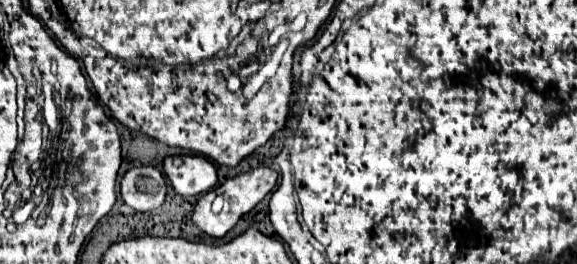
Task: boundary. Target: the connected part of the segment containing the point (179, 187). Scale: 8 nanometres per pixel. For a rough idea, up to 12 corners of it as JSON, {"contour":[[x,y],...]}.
{"contour":[[200,154],[164,160],[180,196],[198,196],[216,182],[216,166]]}

